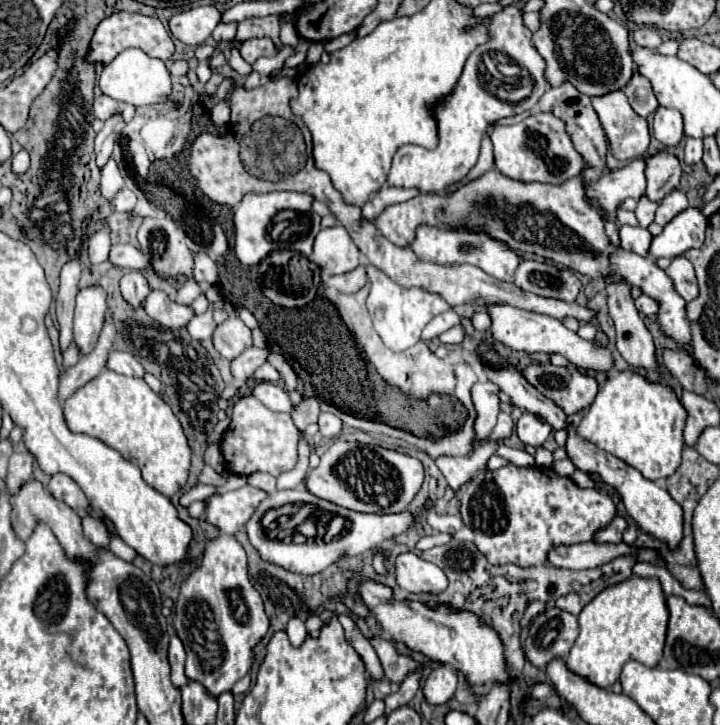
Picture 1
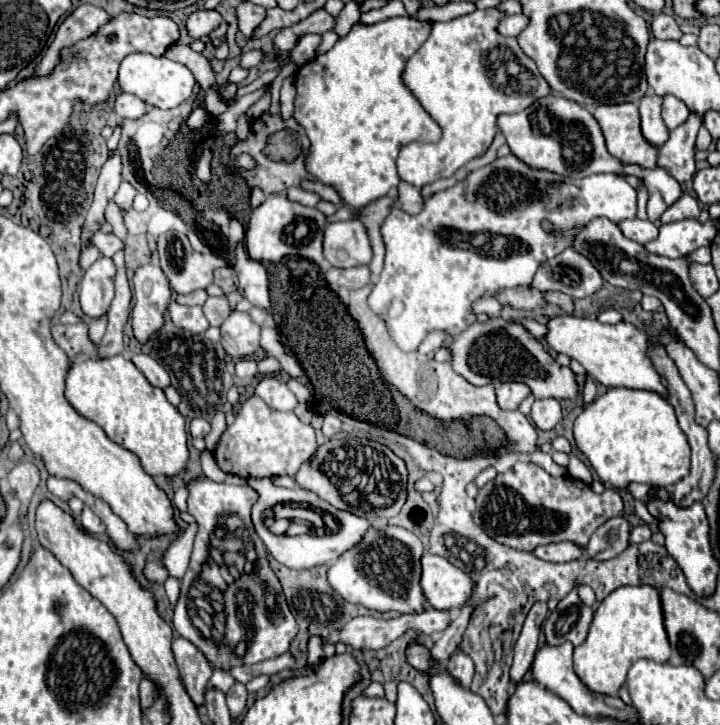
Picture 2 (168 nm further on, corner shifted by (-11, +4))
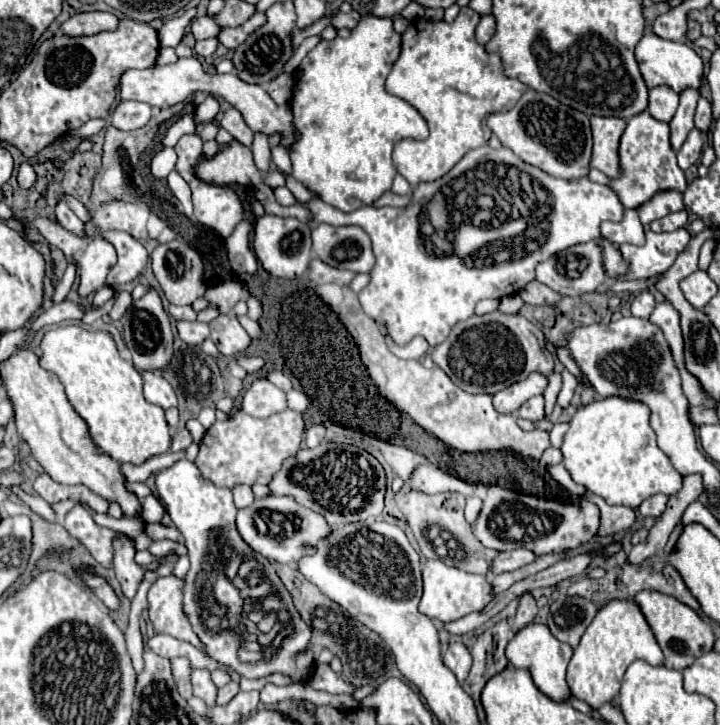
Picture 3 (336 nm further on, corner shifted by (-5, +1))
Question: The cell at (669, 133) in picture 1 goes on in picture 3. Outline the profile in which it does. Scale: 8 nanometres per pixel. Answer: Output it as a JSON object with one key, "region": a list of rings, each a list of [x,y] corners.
{"region":[[[670,86],[650,88],[650,106],[648,112],[662,122],[670,122],[678,108],[678,94]]]}

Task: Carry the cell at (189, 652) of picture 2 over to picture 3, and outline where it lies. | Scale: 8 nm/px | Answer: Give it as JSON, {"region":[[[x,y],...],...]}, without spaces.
{"region":[[[174,658],[172,660],[172,672],[174,680],[178,684],[178,692],[182,698],[192,698],[192,686],[190,686],[190,662],[186,658]]]}

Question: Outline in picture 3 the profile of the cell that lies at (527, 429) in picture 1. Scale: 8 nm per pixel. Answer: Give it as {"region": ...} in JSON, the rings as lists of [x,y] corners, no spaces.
{"region":[[[534,396],[526,404],[522,404],[518,408],[518,416],[532,422],[540,422],[544,418],[544,396]]]}

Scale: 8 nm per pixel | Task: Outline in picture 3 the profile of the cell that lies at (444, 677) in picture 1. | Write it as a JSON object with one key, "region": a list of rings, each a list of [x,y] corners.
{"region":[[[452,642],[444,654],[444,664],[454,672],[454,676],[462,684],[462,680],[466,680],[472,668],[472,656],[462,642]]]}

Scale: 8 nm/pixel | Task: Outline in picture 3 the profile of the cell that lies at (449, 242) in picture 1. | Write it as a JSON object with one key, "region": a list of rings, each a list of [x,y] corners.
{"region":[[[490,146],[470,150],[448,174],[434,182],[422,182],[416,186],[412,202],[404,210],[392,206],[362,206],[352,212],[342,212],[320,198],[298,202],[286,186],[274,188],[274,196],[280,206],[306,206],[310,212],[310,228],[326,222],[332,226],[360,226],[366,230],[374,246],[376,266],[370,272],[370,284],[358,294],[362,310],[376,322],[384,322],[396,344],[408,344],[414,336],[424,336],[430,346],[446,340],[458,320],[470,318],[478,300],[520,292],[534,280],[534,268],[540,262],[574,244],[598,238],[600,222],[618,222],[624,216],[618,196],[614,196],[614,192],[604,184],[590,182],[588,178],[560,180],[532,164],[526,164],[508,148],[494,150]]]}

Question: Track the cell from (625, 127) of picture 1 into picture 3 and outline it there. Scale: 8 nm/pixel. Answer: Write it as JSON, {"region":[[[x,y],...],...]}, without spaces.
{"region":[[[592,116],[590,122],[594,136],[590,168],[598,168],[606,176],[614,178],[618,176],[618,140],[626,128],[626,120]]]}

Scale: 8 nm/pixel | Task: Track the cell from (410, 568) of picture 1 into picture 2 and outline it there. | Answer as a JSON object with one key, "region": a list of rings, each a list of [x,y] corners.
{"region":[[[432,553],[422,555],[420,585],[434,609],[460,607],[468,603],[472,593],[472,579],[444,557]]]}

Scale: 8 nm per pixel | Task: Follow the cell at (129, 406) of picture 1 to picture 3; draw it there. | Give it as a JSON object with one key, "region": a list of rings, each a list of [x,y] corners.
{"region":[[[78,324],[58,326],[44,334],[40,350],[40,366],[54,372],[66,386],[66,396],[88,424],[88,434],[98,450],[118,462],[132,464],[146,460],[146,456],[168,452],[170,432],[164,410],[146,402],[140,372],[132,362],[120,358],[110,332],[90,332]]]}

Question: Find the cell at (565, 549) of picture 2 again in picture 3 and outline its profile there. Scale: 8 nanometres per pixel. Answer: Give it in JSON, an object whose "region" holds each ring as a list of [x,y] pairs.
{"region":[[[518,548],[518,550],[510,550],[510,552],[498,552],[498,556],[490,564],[490,572],[492,574],[512,572],[512,570],[518,570],[518,568],[530,564],[534,558],[536,556],[526,548]]]}

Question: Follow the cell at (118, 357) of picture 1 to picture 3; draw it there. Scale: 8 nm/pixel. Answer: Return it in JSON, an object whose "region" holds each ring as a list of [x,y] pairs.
{"region":[[[142,372],[142,378],[144,378],[144,396],[146,396],[148,402],[158,404],[164,410],[172,408],[172,406],[178,406],[176,394],[174,394],[172,386],[162,378],[162,374]]]}

